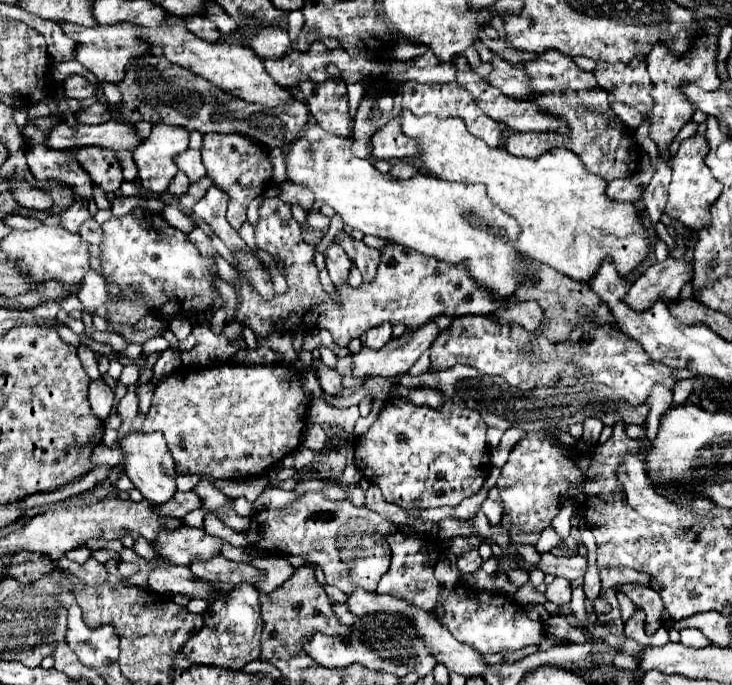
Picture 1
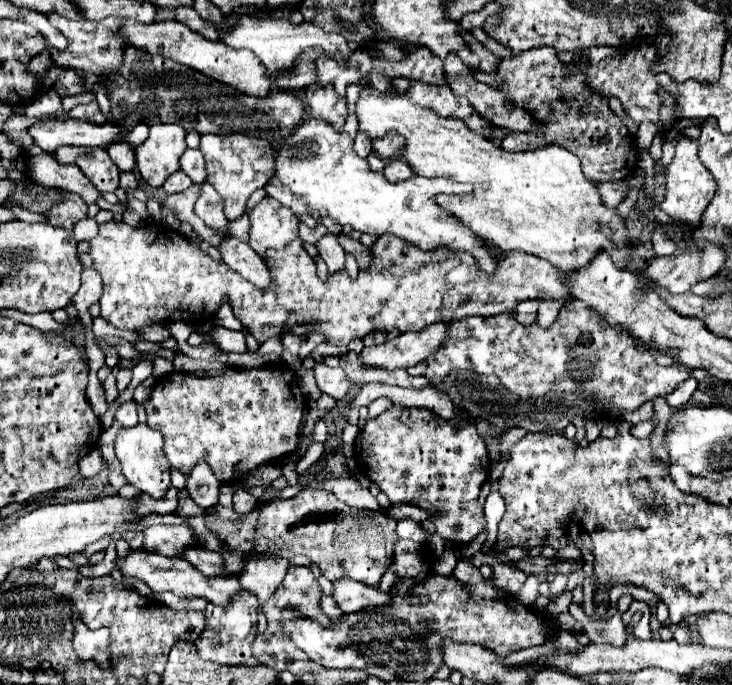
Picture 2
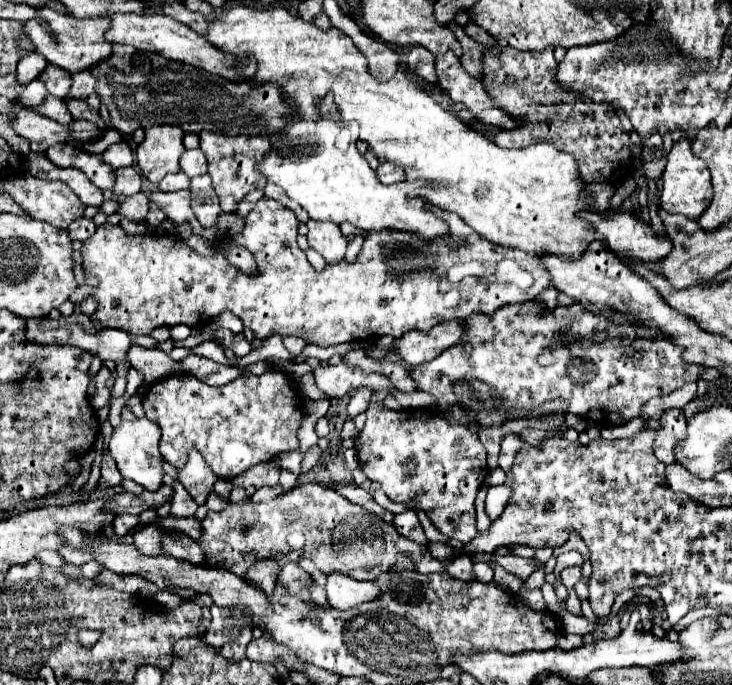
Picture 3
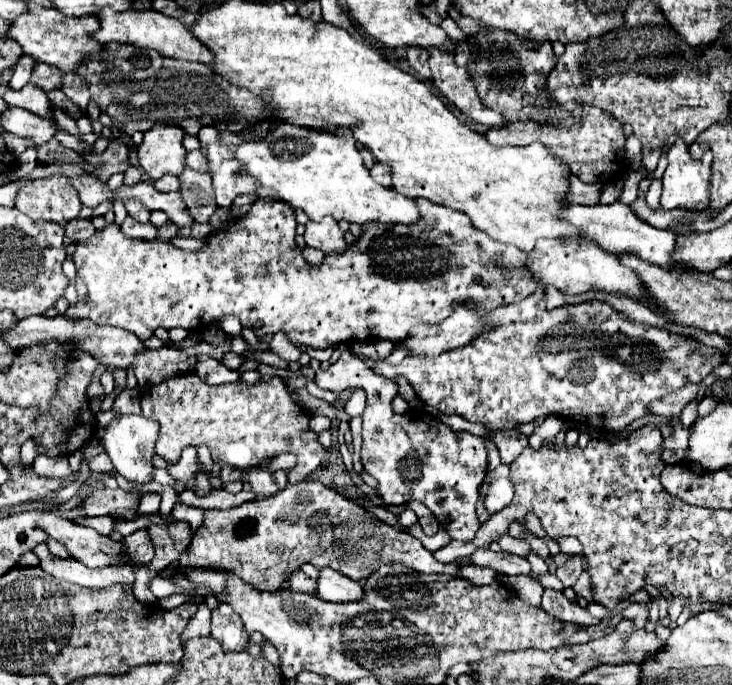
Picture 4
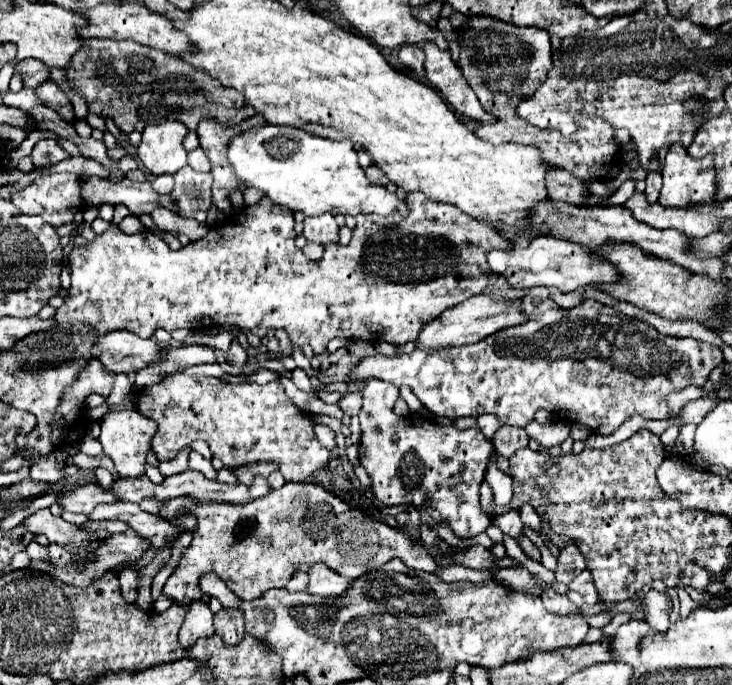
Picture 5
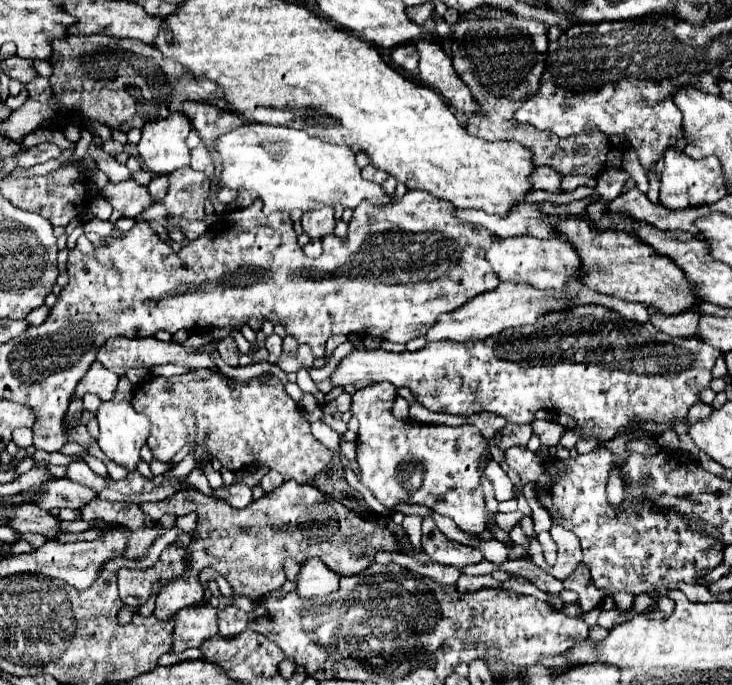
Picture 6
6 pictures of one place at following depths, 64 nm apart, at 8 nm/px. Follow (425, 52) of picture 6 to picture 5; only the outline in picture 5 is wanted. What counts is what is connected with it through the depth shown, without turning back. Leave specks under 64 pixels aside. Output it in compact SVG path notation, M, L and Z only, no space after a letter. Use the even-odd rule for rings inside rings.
M426 42L422 50L426 52L426 78L440 96L460 114L476 122L492 122L492 116L480 106L474 90L458 70L450 52L440 50L434 42Z

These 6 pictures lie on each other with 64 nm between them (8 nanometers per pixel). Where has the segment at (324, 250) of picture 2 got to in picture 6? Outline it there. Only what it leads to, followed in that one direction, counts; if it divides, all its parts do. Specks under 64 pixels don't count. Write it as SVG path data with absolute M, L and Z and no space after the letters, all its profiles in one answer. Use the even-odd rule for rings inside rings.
M324 206L314 212L306 212L302 216L302 228L312 240L322 240L324 236L332 234L334 226L336 220L334 220L334 210L330 206Z

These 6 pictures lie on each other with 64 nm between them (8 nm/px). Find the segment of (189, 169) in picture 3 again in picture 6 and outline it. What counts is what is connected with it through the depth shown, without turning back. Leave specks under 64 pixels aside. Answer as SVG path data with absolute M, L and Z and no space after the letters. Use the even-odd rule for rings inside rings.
M250 124L222 134L216 140L216 150L218 152L208 152L204 144L196 146L192 150L190 166L212 178L214 158L220 158L224 164L224 188L232 188L238 192L256 192L264 202L264 214L270 214L274 210L308 212L336 204L354 210L362 200L368 200L372 206L384 208L390 202L390 196L384 194L380 184L368 182L360 176L360 168L350 146L322 142L320 138L308 136L304 130Z

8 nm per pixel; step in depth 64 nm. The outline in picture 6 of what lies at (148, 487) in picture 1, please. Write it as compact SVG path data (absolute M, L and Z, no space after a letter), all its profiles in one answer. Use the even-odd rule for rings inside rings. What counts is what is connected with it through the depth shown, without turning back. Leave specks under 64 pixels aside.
M102 402L98 408L98 424L100 424L100 436L98 444L102 452L116 462L118 466L126 468L128 472L136 472L136 466L140 462L140 448L146 444L150 434L150 422L144 414L138 414L130 402Z

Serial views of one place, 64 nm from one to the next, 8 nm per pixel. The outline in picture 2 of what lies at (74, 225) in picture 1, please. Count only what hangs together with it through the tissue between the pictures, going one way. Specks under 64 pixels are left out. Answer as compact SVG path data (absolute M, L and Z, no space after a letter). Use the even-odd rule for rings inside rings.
M60 190L60 200L58 200L56 208L52 208L46 214L46 218L52 226L60 226L66 230L72 230L74 224L86 216L88 216L88 204L80 196L66 192L66 190Z

